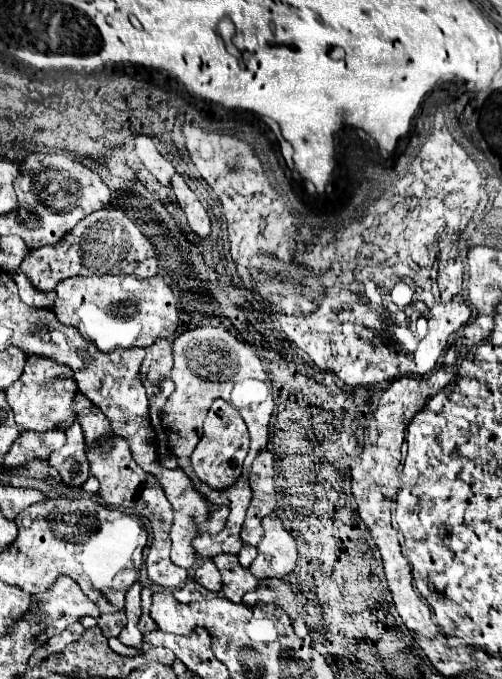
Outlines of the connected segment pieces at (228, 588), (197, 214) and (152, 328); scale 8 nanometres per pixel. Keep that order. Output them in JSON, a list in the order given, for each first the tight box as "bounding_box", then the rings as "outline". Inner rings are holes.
[{"bounding_box":[212,554,258,603],"outline":[[[221,554],[212,557],[212,560],[217,565],[223,581],[222,590],[215,593],[218,597],[241,603],[244,593],[258,587],[254,585],[256,579],[249,568],[244,568],[239,564],[237,555]]]},{"bounding_box":[172,175,212,239],"outline":[[[180,175],[172,177],[172,189],[174,189],[178,205],[184,209],[184,213],[188,217],[190,229],[194,233],[198,233],[202,239],[208,239],[210,231],[212,231],[212,219],[210,219],[208,211],[202,207],[202,203],[198,201],[198,197],[192,193],[192,189],[186,185],[186,181]]]},{"bounding_box":[52,275,180,351],"outline":[[[104,275],[104,277],[70,277],[58,283],[56,303],[52,311],[64,325],[76,327],[86,341],[92,341],[100,351],[114,351],[116,347],[148,347],[156,339],[170,339],[180,327],[180,309],[170,285],[160,277],[142,279],[136,275]]]}]

